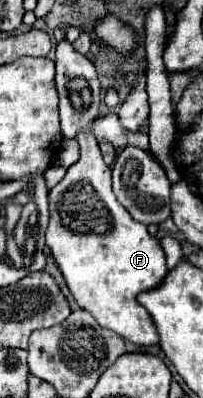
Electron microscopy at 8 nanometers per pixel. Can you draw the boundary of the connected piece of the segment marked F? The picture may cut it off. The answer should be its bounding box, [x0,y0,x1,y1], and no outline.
[46,125,168,347]

